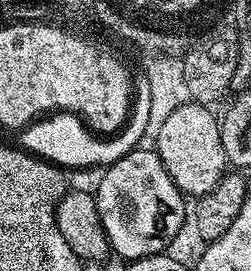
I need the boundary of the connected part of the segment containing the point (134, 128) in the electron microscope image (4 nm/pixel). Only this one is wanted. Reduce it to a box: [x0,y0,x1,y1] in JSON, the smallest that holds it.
[19,78,151,168]

